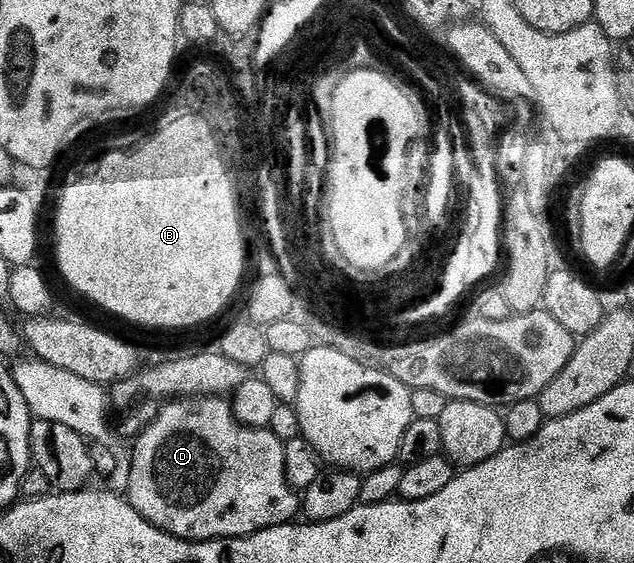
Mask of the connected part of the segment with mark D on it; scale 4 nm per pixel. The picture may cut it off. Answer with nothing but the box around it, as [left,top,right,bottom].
[126,397,300,543]

